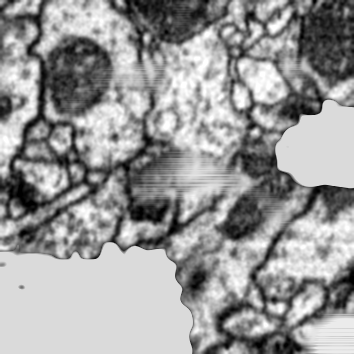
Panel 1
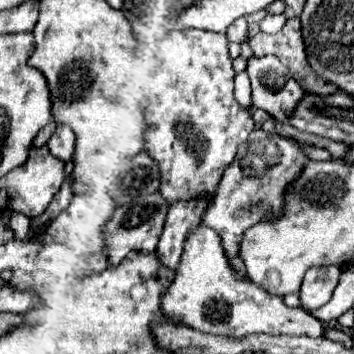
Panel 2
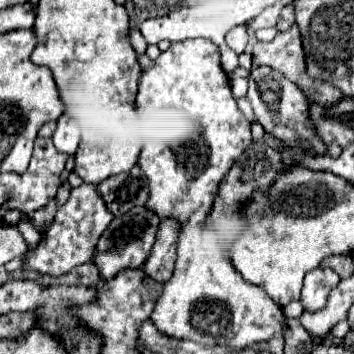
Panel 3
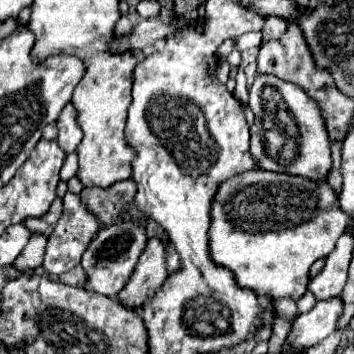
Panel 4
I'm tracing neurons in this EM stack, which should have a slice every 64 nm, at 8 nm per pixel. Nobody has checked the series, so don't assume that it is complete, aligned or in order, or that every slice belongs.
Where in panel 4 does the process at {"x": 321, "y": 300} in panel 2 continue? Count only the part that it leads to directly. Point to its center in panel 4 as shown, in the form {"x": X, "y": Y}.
{"x": 328, "y": 284}

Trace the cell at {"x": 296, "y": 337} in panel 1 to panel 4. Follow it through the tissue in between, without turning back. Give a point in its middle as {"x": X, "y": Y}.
{"x": 190, "y": 133}

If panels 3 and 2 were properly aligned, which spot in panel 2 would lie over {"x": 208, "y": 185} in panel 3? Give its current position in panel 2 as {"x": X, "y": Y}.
{"x": 211, "y": 179}

